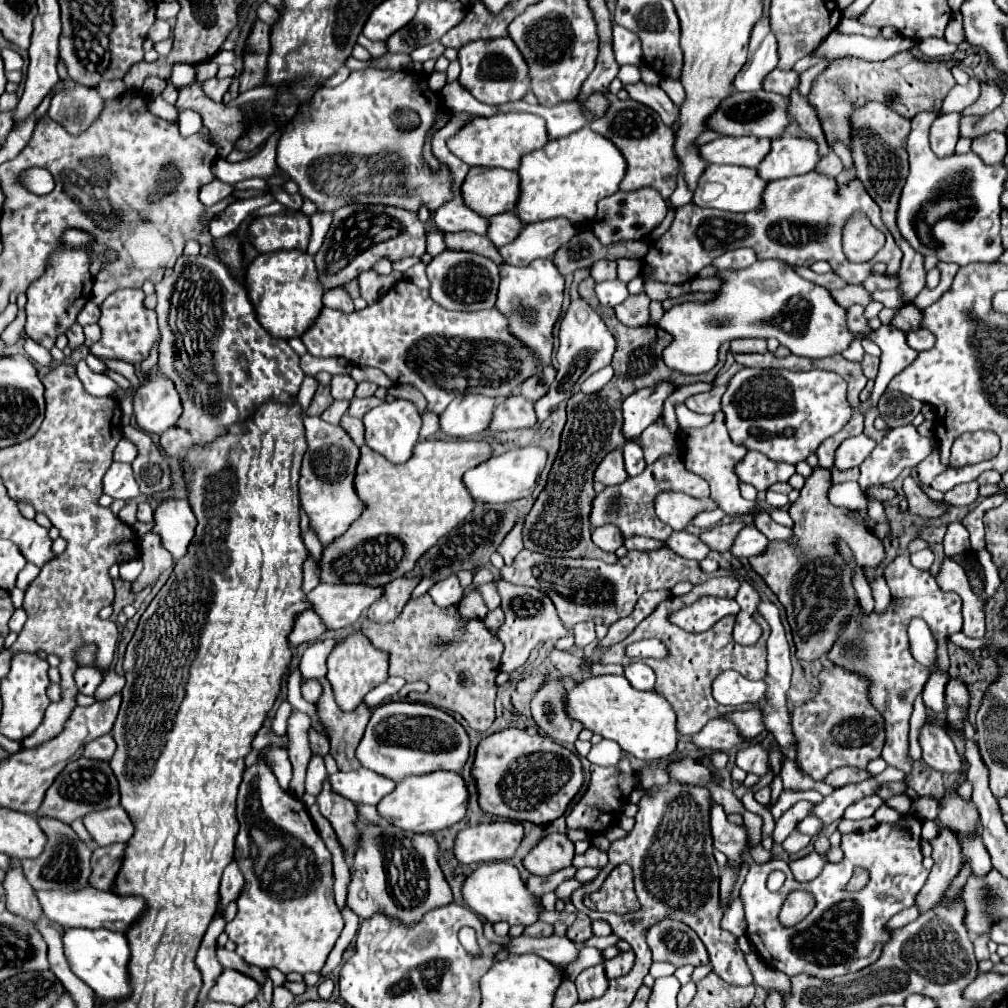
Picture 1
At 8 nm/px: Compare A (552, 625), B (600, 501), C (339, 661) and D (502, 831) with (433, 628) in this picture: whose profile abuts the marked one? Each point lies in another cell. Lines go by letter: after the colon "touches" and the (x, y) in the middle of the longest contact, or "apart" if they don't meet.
A: touches (502, 652)
B: apart
C: touches (376, 648)
D: apart

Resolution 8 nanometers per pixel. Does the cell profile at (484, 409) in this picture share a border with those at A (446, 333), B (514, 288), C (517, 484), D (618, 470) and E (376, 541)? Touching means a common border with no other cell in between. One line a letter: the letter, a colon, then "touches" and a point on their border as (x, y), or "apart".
A: touches (470, 394)
B: apart
C: apart
D: apart
E: touches (463, 438)

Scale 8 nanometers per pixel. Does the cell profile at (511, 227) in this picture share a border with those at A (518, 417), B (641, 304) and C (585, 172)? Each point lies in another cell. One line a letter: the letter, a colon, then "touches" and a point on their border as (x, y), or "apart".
A: apart
B: apart
C: touches (518, 217)

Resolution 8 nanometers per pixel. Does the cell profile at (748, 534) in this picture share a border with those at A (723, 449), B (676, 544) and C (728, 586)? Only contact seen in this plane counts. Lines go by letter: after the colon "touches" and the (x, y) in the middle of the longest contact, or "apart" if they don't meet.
A: touches (761, 532)
B: apart
C: apart

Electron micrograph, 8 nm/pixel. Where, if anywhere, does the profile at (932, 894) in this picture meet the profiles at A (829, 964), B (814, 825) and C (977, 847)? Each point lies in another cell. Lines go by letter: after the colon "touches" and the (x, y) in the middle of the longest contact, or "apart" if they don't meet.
A: touches (922, 887)
B: apart
C: touches (961, 850)

